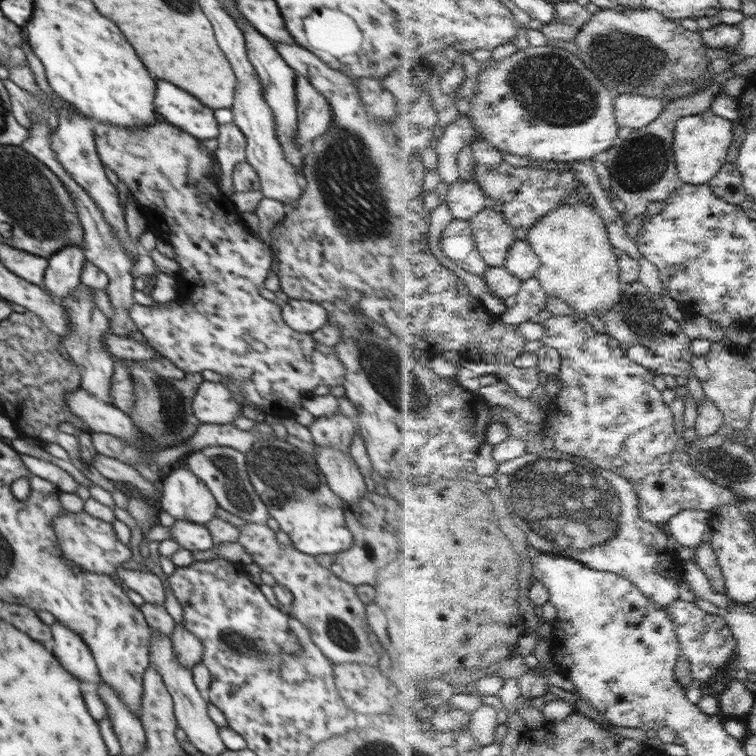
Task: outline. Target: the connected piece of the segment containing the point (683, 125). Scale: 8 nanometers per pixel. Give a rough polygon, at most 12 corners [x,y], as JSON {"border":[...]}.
{"border":[[716,114],[678,122],[683,183],[714,180],[729,163],[734,122]]}

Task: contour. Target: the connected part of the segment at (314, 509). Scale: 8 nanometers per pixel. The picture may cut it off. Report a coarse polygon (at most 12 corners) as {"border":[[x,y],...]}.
{"border":[[262,439],[256,494],[296,549],[353,545],[344,502],[312,454]]}

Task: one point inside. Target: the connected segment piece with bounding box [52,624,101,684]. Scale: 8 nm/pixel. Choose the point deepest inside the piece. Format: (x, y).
(73, 653)

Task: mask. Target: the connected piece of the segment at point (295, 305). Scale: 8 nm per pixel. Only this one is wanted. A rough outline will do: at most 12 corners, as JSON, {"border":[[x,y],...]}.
{"border":[[285,298],[284,322],[314,334],[328,324],[317,302]]}

